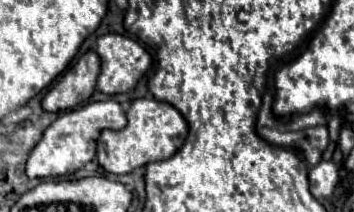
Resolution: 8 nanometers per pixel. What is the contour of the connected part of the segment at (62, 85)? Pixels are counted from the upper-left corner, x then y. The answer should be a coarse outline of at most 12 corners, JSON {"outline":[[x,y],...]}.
{"outline":[[87,51],[47,91],[45,111],[81,105],[95,91],[99,55]]}

